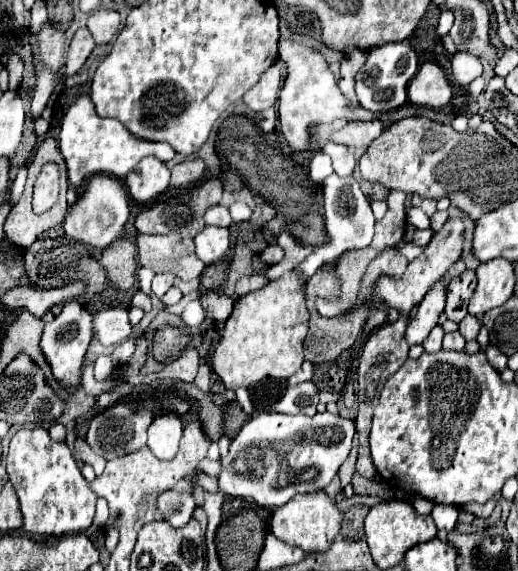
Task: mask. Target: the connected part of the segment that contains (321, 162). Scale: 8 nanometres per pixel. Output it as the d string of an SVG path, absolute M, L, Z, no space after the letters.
M315 153L315 157L311 159L311 165L309 165L309 173L311 173L311 181L323 183L323 179L333 173L329 157L325 153Z

